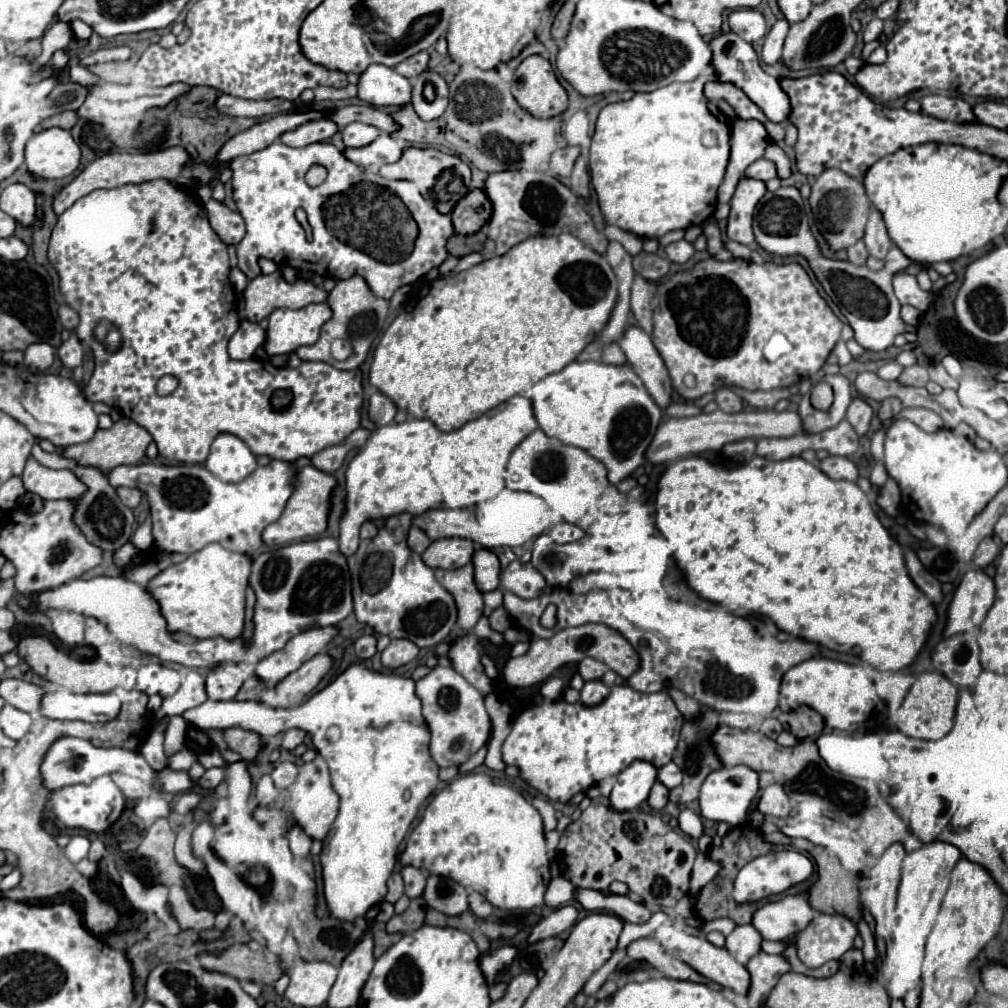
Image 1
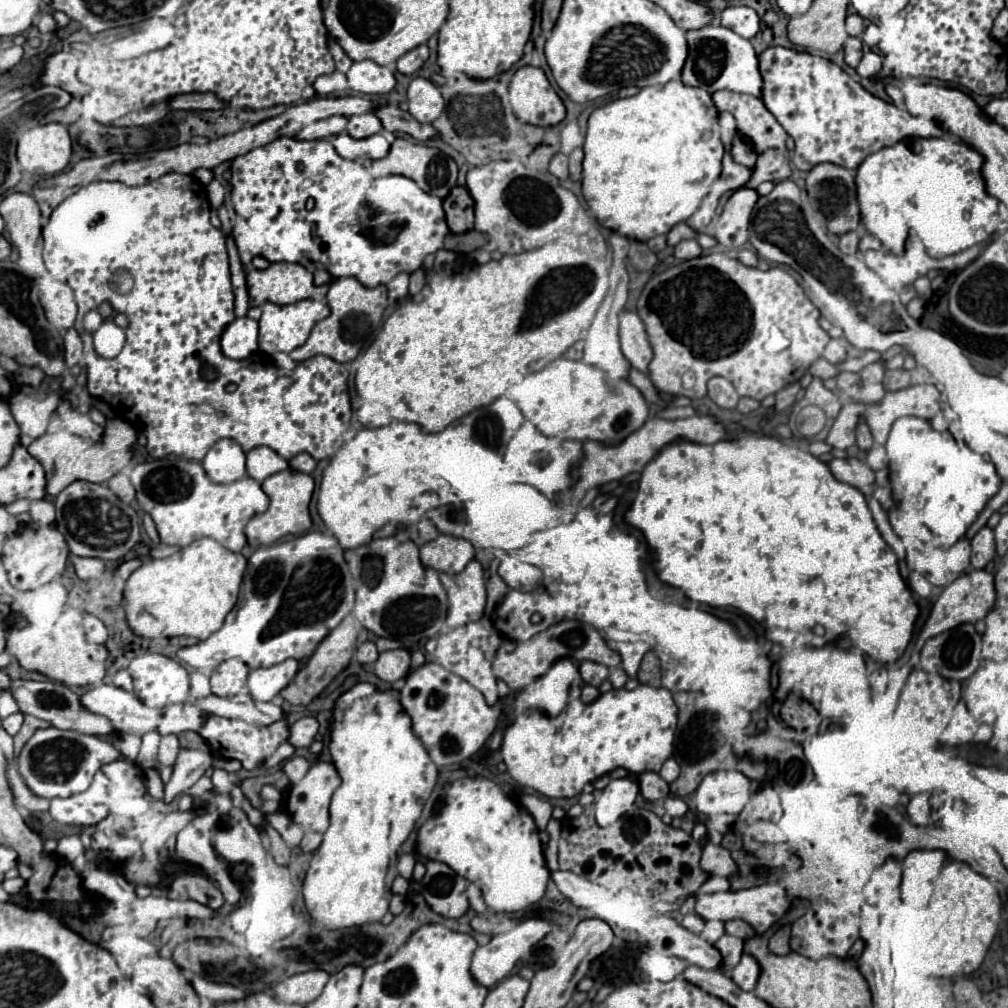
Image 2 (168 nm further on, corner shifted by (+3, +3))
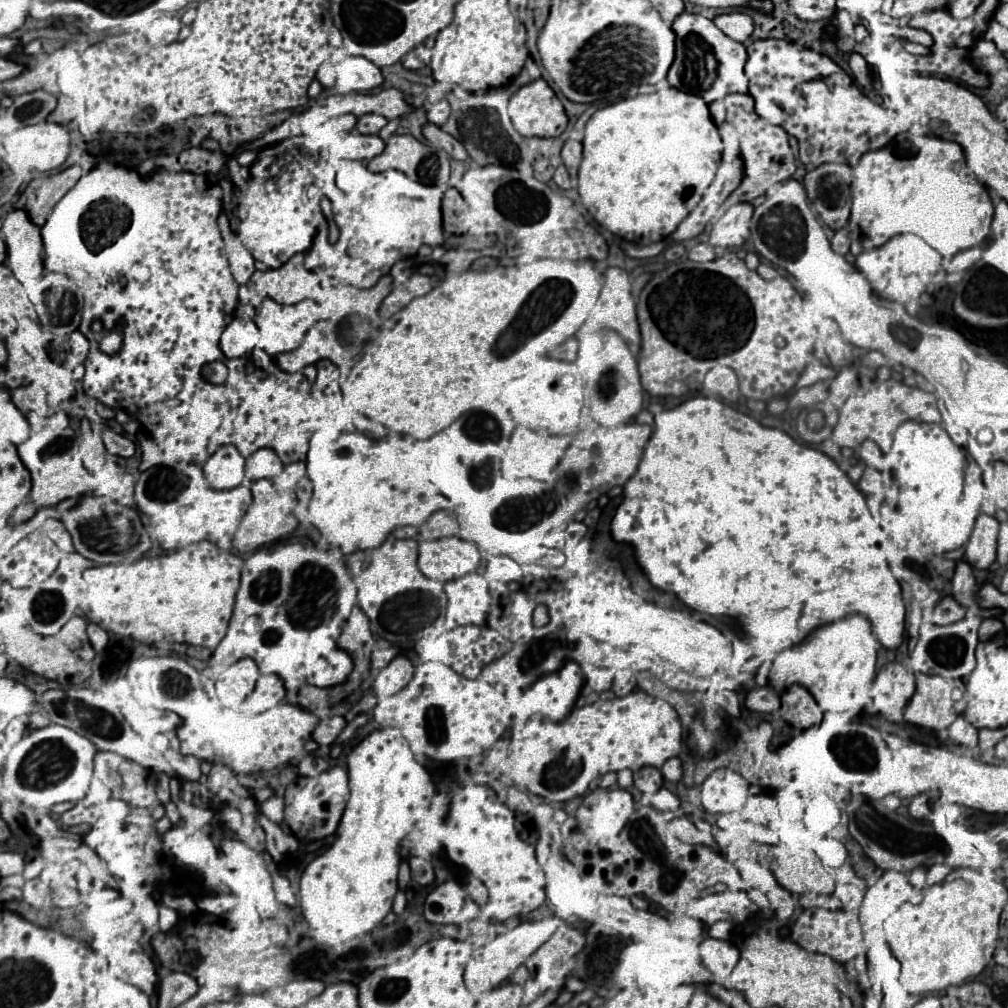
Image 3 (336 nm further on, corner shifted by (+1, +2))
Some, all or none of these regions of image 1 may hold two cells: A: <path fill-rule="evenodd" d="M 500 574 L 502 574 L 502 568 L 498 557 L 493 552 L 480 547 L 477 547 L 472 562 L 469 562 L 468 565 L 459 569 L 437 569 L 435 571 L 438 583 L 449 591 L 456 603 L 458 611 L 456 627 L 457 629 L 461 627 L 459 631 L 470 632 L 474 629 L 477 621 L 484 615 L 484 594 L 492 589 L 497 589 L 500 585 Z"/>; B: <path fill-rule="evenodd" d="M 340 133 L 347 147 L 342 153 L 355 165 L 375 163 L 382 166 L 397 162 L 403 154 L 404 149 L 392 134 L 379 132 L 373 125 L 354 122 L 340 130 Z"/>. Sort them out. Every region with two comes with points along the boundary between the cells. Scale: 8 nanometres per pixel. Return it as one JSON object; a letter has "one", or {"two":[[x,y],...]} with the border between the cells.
{"A":{"two":[[472,562],[474,582],[483,594]]},"B":{"two":[[380,132],[372,141],[363,146],[347,148]]}}

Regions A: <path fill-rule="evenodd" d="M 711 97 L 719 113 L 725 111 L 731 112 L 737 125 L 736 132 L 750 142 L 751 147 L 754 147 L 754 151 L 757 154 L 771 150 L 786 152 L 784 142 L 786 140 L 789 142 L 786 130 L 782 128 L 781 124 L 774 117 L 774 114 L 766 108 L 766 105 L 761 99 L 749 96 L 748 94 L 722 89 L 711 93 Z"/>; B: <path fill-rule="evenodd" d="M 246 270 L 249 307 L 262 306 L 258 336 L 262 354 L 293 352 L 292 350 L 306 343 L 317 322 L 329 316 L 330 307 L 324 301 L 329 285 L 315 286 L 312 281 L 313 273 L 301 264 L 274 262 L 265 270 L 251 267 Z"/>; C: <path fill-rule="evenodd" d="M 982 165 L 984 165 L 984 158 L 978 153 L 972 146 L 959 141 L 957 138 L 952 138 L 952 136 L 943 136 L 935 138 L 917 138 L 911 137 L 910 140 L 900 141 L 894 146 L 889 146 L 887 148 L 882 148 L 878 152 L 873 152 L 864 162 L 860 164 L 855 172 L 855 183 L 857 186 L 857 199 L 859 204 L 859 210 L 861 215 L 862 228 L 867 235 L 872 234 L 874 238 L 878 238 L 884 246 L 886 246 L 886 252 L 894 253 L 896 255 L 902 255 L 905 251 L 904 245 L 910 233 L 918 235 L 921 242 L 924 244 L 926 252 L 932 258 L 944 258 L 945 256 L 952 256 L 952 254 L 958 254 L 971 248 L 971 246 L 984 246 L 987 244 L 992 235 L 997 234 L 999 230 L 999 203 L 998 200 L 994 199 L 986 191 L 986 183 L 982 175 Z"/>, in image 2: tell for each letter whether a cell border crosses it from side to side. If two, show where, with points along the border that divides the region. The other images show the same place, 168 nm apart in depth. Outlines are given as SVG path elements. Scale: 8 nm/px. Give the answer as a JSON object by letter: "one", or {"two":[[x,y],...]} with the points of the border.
{"A":"one","B":{"two":[[323,300],[305,298],[286,304],[266,301],[262,306]]},"C":"one"}

